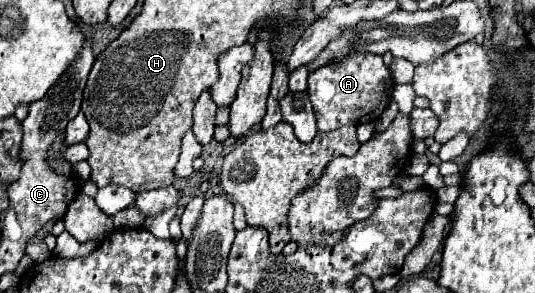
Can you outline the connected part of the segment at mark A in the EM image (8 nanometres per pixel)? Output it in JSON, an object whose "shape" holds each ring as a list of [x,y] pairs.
{"shape":[[[372,54],[348,56],[344,64],[332,64],[308,76],[308,96],[312,100],[320,132],[330,132],[346,124],[356,126],[360,122],[378,120],[392,98],[392,90],[394,82],[390,70],[384,66],[382,56]]]}

